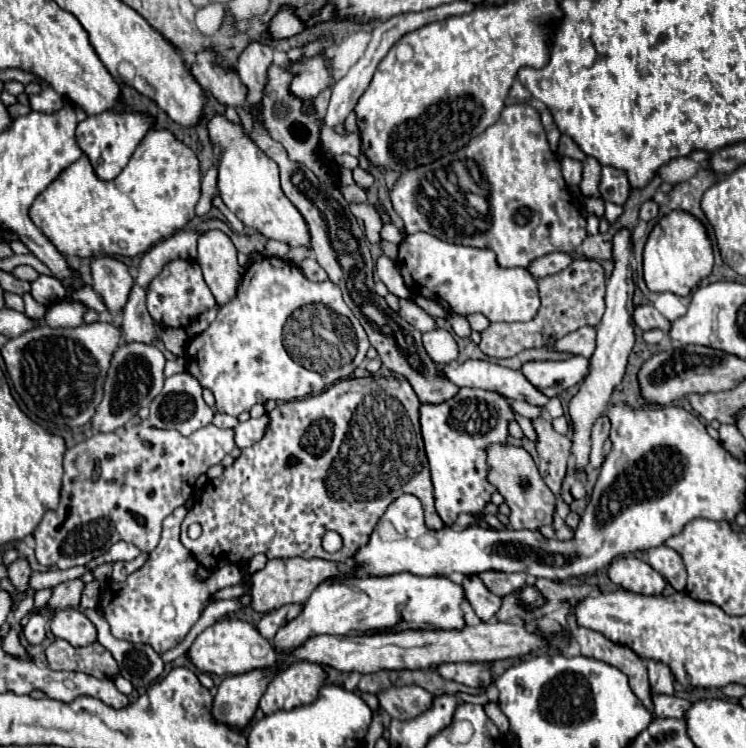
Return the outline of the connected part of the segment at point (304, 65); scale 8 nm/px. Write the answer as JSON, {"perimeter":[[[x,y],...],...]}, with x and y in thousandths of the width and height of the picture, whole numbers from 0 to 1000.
{"perimeter":[[[425,71],[420,76],[403,76],[401,82],[390,84],[385,90],[385,95],[393,100],[387,122],[393,130],[398,130],[401,135],[406,135],[403,148],[409,154],[420,154],[422,146],[417,140],[417,135],[436,122],[438,116],[449,114],[449,103],[446,103],[446,92],[438,87],[438,76],[436,71]]]}

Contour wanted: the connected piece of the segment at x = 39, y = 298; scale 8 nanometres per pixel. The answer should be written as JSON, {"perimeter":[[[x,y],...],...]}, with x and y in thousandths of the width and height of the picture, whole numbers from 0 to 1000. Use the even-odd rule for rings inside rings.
{"perimeter":[[[52,368],[52,373],[42,378],[42,397],[50,405],[66,410],[66,405],[87,400],[90,389],[87,389],[84,378],[76,376],[74,370],[68,370],[68,368]]]}

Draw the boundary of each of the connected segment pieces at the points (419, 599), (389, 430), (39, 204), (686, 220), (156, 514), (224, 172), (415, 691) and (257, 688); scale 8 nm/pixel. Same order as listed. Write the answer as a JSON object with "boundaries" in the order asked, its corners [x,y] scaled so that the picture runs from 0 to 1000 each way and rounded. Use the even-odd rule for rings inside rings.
{"boundaries":[[[[532,766],[527,771],[495,771],[495,777],[433,777],[406,809],[401,825],[377,838],[366,852],[371,870],[390,870],[420,849],[503,849],[503,846],[535,846],[543,841],[621,841],[623,820],[618,806],[623,803],[623,787],[607,779],[602,771],[554,771],[551,766]]],[[[511,501],[460,507],[428,528],[371,541],[363,552],[358,552],[361,568],[350,590],[326,600],[315,619],[304,624],[296,638],[280,643],[267,659],[259,680],[243,702],[243,726],[259,739],[267,755],[286,763],[299,755],[299,747],[304,753],[328,755],[342,739],[355,739],[361,747],[428,745],[438,750],[465,750],[484,729],[489,729],[489,723],[495,723],[500,702],[516,686],[521,672],[540,659],[551,659],[564,667],[570,702],[575,707],[594,707],[597,702],[580,678],[580,648],[564,587],[562,541],[564,536],[546,507]],[[454,520],[476,523],[454,528]],[[387,608],[398,611],[398,619],[390,624],[385,622]],[[256,699],[267,699],[272,705],[269,718],[261,723],[251,715],[251,705]],[[441,707],[460,718],[457,737],[446,742],[430,731],[430,721]]],[[[200,175],[181,199],[168,226],[149,242],[138,242],[125,229],[119,213],[111,207],[92,221],[42,274],[39,287],[55,311],[87,341],[103,344],[181,344],[200,336],[208,325],[227,320],[245,306],[259,290],[259,279],[269,263],[269,231],[261,205],[237,189],[227,175]]],[[[899,282],[870,311],[862,336],[865,378],[873,389],[897,389],[905,394],[924,394],[942,370],[956,360],[956,330],[945,301],[921,282]]],[[[186,566],[151,579],[127,579],[122,587],[92,598],[84,611],[87,635],[79,678],[63,683],[44,713],[50,723],[50,750],[60,758],[92,761],[101,755],[114,755],[122,747],[143,739],[157,723],[170,723],[192,737],[205,737],[216,718],[218,694],[227,691],[227,686],[232,686],[237,678],[248,675],[261,656],[261,643],[277,632],[283,622],[296,619],[296,614],[312,600],[312,574],[277,568],[248,584],[235,574],[210,574],[200,566]]],[[[288,151],[277,162],[280,189],[291,202],[291,229],[294,229],[294,258],[302,274],[334,303],[345,306],[361,320],[385,322],[390,330],[412,328],[414,309],[403,285],[382,263],[374,247],[374,226],[366,213],[361,213],[326,172],[323,164],[307,162],[302,154]]],[[[540,916],[540,918],[519,918],[505,926],[508,943],[529,961],[554,961],[559,953],[575,948],[575,937],[580,934],[567,918]]],[[[361,894],[304,905],[288,929],[286,959],[310,972],[328,972],[345,948],[345,940],[363,910]]]]}

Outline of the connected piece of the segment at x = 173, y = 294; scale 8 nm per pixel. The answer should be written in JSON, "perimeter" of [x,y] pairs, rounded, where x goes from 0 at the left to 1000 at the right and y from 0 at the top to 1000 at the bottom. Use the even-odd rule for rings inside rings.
{"perimeter":[[[256,346],[227,349],[216,360],[216,365],[197,381],[197,416],[205,424],[205,429],[218,437],[251,437],[259,426],[267,424],[267,418],[286,410],[288,410],[286,394],[275,381],[264,349]]]}

